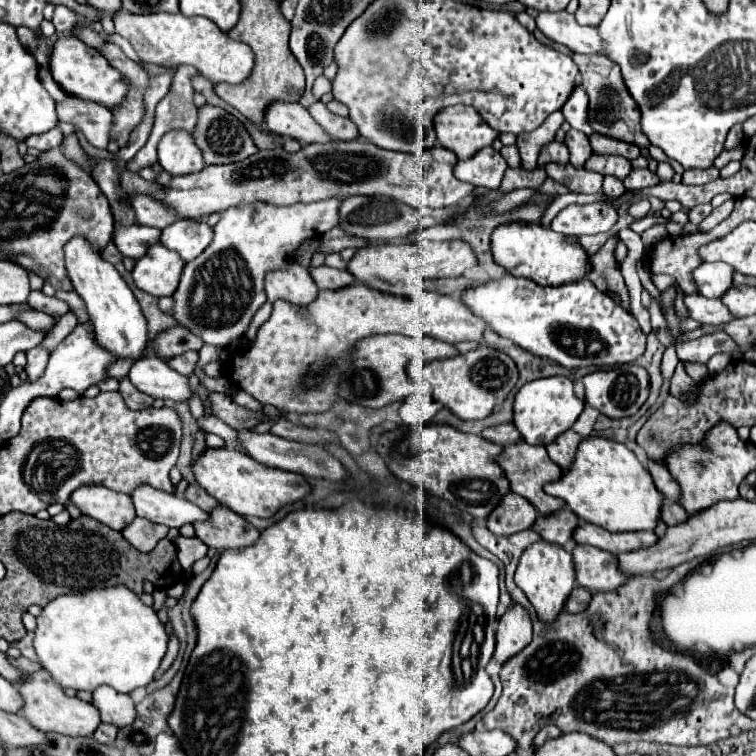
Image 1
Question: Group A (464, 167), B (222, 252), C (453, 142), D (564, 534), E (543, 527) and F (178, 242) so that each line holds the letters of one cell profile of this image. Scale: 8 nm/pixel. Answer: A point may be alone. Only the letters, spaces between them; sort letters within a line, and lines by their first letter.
A
B
C
D E
F

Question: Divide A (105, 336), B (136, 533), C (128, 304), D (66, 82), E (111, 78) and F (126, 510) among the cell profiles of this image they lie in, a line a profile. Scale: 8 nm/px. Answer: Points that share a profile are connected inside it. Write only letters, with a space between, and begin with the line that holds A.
A C
B
D E
F

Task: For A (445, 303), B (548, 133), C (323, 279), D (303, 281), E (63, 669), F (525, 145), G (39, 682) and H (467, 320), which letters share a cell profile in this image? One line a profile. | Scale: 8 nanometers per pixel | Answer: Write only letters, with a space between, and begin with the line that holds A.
A H
B F
C
D
E
G

